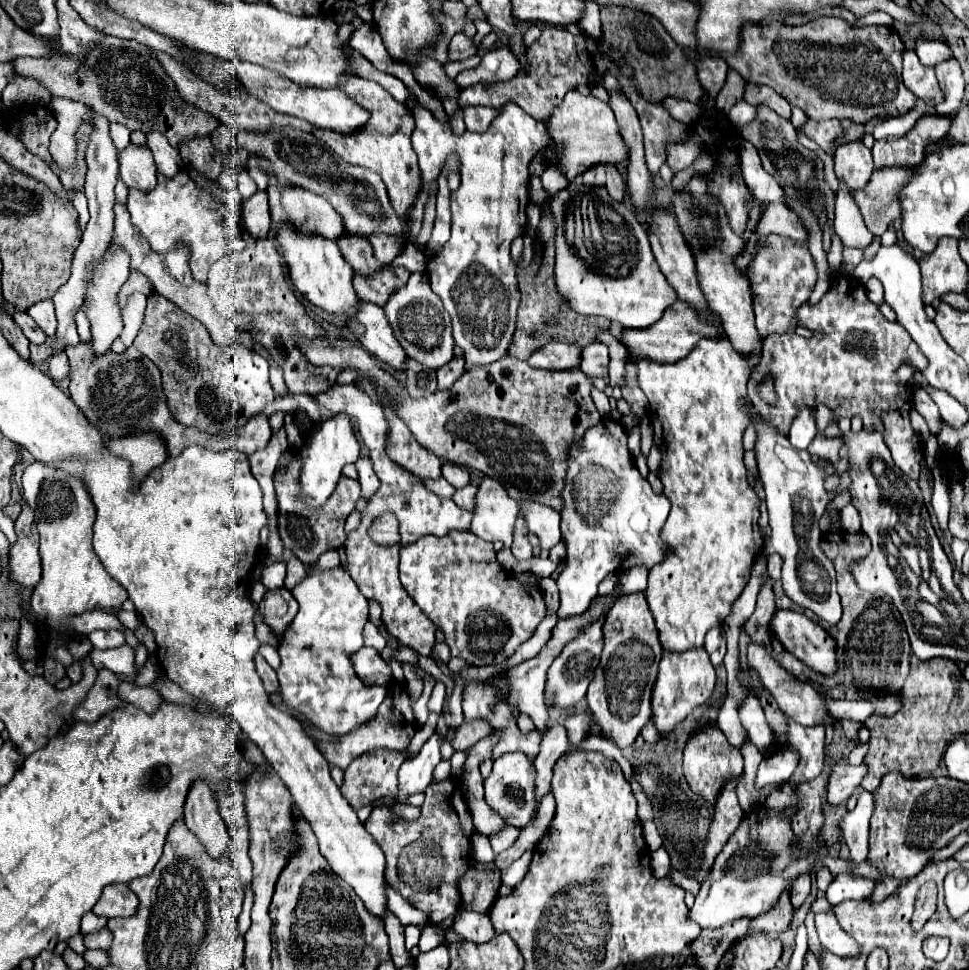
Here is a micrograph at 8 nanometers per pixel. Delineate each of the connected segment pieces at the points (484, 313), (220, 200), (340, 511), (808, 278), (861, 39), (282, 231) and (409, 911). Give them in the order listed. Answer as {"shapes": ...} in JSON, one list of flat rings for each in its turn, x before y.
{"shapes":[[[420,103,412,109,416,119,416,131,412,135,412,145,418,157,418,165,423,184,429,184,437,179,447,157,458,155,460,159,460,189,450,195,452,207,452,237,446,241,440,253,432,255,426,269,428,279,434,293,440,297,444,309,452,317,454,327,454,341,466,353,466,367,474,365,488,365,502,359,508,353,510,337,516,329,516,311,520,303,518,281,516,281,516,265,510,257,510,243,514,237,520,237,526,227,526,207,530,203,528,195,528,163,532,157,548,145,548,133,544,123,532,119,524,113,518,105,508,103,502,107,502,113,490,123,486,133,472,133,464,131,456,135,450,123,440,121,434,117,432,111,422,107]],[[184,167,178,175,174,177,164,177,162,173,158,173,158,183,152,191,144,193,138,189,130,189,127,196,127,209,130,213,131,221,140,229,142,237,150,243,150,247,158,253,166,253,168,249,172,249,176,243,184,243,190,247,192,257,190,257,190,269,192,277,198,283,206,283,206,275,208,269,214,261,222,259,224,255,230,253,240,253,246,247,246,241,242,239,240,220,242,213,242,199,238,188,223,190,217,183,217,193,212,193,212,183,206,177,200,177,192,167]],[[294,455,292,463,284,471,278,471,274,477,276,497,280,503,278,531,286,549,290,549,304,565,314,565,322,553,330,549,340,549,344,545,344,521,354,511,354,505,360,499,360,485,358,481,342,477,334,495,328,499,326,507,312,511,298,499,298,491,300,491,298,473,300,473,300,461,298,461,298,455]],[[768,235,764,245,758,249,754,259,748,265,750,289,752,289,752,305,756,313,756,327,762,339,772,333,790,333,798,327,796,311,804,305,816,285,818,273,816,263,808,251,806,243,798,243,790,237]],[[820,17,802,27,786,27,778,21,748,21,742,25,742,41,738,53,720,53,720,57,736,69,746,81,768,85,780,93,790,105,800,107,810,119,850,119,852,123,868,123,874,117,900,117,916,107,916,97,902,83,904,43,898,33,888,27,854,29,844,19]],[[280,227,278,229,278,241,284,251,284,259,290,269,292,285,316,307,326,311,328,315,334,315,342,323,350,321,354,313,358,313,360,299,352,287,354,271,344,261,340,249,336,243,320,239,318,235,304,235,292,227]],[[388,889,388,909,400,919,400,923,406,925,416,925,420,931,426,927,428,917,420,909,414,909,406,899,400,897,400,893]]]}

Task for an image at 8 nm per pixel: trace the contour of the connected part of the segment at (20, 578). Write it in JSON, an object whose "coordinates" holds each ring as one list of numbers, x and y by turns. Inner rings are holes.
{"coordinates":[[24,503,22,515,16,519,18,541,10,549,12,579,22,587,36,587,40,581,40,555,38,555,38,529,32,509]]}

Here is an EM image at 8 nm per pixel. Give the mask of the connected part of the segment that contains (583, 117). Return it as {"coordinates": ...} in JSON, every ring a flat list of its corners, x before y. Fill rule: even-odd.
{"coordinates":[[568,91,562,105,556,107,546,121,546,127,550,133,550,147,554,143,564,147,564,157,560,161,552,161,550,165,562,169,570,181,590,169,590,165,622,165,628,161,628,149,610,105,596,99,594,95,584,97,578,91]]}

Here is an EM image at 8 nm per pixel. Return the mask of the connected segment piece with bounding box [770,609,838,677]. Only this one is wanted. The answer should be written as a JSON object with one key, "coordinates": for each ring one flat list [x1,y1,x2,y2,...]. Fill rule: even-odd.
{"coordinates":[[780,609,780,611,774,613,770,633,778,637,778,641,784,645,784,649,786,649,788,653,792,653,794,657,798,657,798,661,806,663,806,667,810,667,810,669,816,671,818,675,834,677,834,675,838,673,834,637,830,637,830,633,824,631,824,627,820,627,818,623,814,623,814,621,808,619,806,615,796,613,796,611,790,611,790,609]]}

